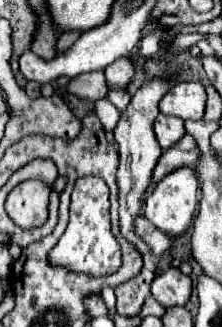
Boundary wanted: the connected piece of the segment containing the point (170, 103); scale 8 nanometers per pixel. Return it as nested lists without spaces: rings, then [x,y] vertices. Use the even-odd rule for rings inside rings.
[[[196,81],[176,83],[160,101],[160,113],[180,119],[202,119],[206,105],[204,87]]]

